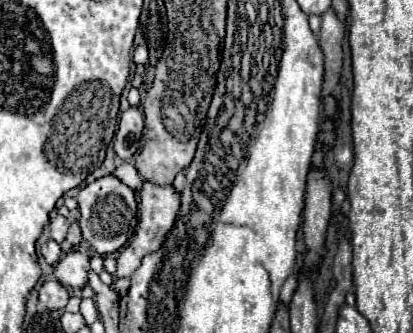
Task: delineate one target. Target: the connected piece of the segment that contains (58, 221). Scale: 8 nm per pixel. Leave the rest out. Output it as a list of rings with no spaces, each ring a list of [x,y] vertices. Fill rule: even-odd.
[[[56,214],[56,216],[50,220],[50,236],[52,236],[52,238],[58,242],[58,244],[60,244],[60,242],[66,238],[68,226],[70,226],[68,218],[64,218],[64,216]]]

